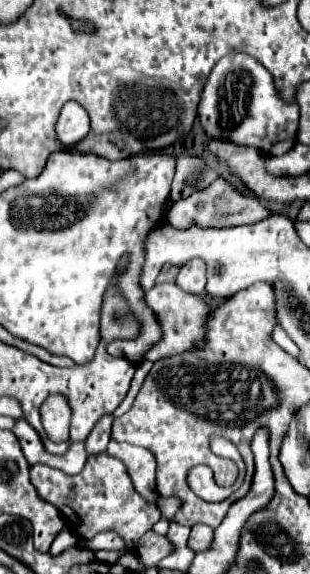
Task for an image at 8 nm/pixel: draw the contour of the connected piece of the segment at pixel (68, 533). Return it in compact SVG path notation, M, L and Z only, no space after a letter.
M64 528L64 530L60 532L60 536L56 536L56 540L52 542L52 546L50 546L50 552L48 552L48 554L58 556L58 554L62 554L64 550L68 550L68 548L76 546L76 542L78 542L76 534L72 534L72 530L70 530L70 528Z

